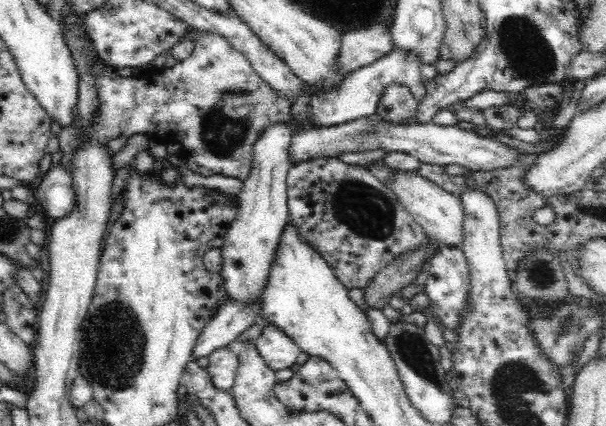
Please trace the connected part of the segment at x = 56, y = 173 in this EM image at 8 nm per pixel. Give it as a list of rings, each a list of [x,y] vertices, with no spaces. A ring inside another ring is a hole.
[[[60,163],[57,166],[50,165],[34,192],[48,218],[61,219],[74,208],[75,194],[72,183],[71,175]]]

